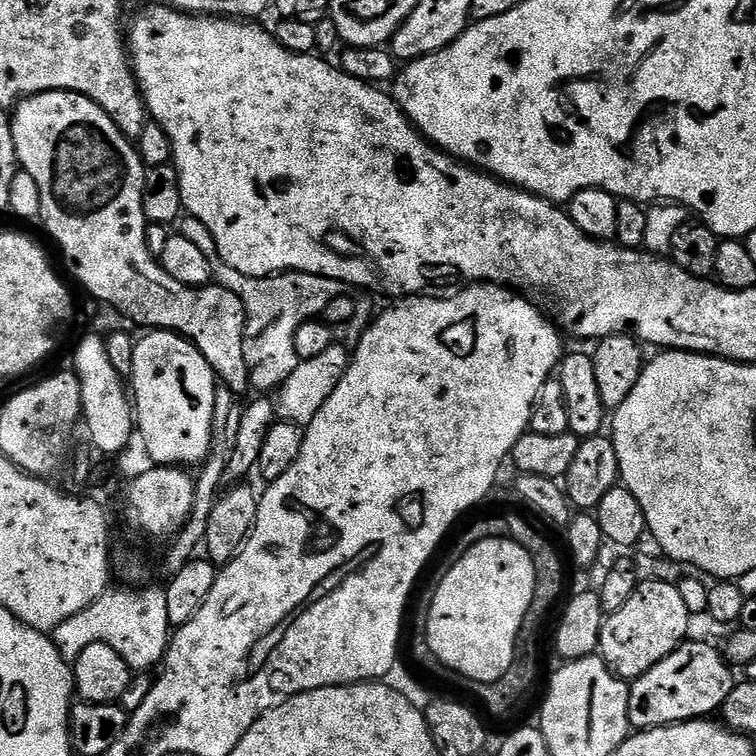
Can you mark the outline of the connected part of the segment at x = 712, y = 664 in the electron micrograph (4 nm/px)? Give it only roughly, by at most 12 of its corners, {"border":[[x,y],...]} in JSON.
{"border":[[711,643],[631,681],[629,725],[663,728],[719,713],[733,669]]}

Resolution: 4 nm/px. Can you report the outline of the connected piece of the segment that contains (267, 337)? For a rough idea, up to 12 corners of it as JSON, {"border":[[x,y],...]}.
{"border":[[305,272],[214,276],[244,307],[248,383],[275,393],[301,360],[294,338],[331,300]]}

